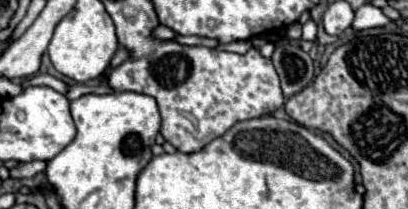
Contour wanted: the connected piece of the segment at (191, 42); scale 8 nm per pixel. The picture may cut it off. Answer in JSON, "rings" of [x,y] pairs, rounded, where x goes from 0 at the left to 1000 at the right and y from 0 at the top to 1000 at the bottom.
{"rings":[[[434,172],[429,191],[458,220],[512,220],[512,230],[537,220],[537,201],[527,201],[522,182],[488,182],[488,172]]]}

